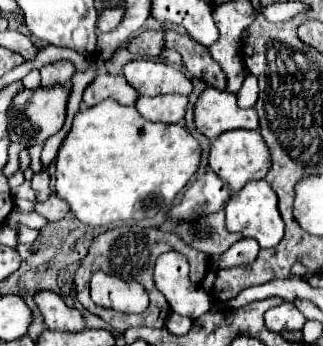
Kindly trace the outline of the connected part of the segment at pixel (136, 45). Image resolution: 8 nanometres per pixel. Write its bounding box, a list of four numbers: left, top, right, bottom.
[128,30,164,58]

